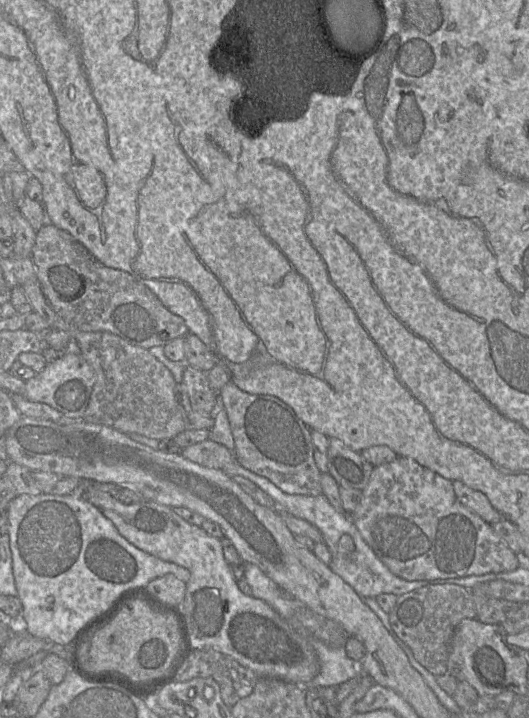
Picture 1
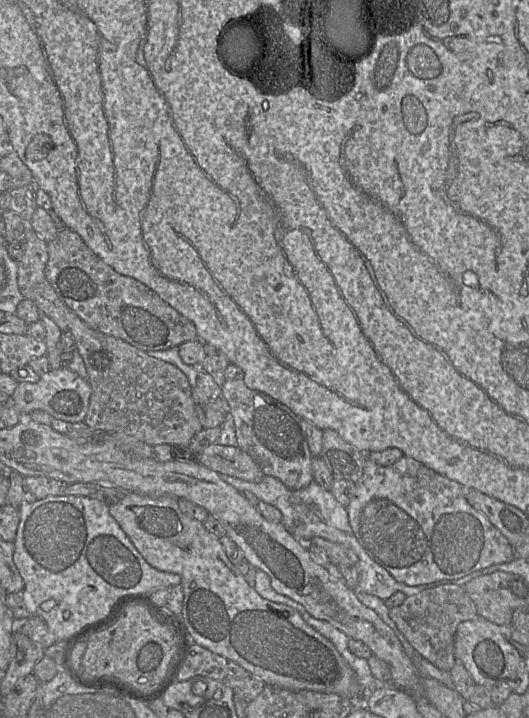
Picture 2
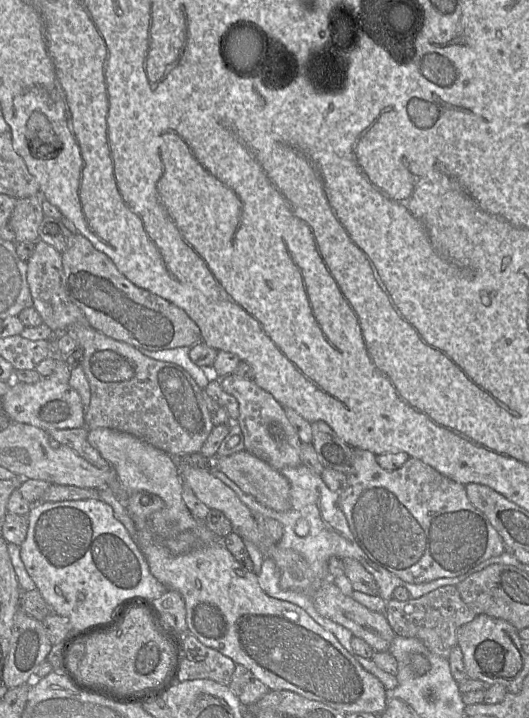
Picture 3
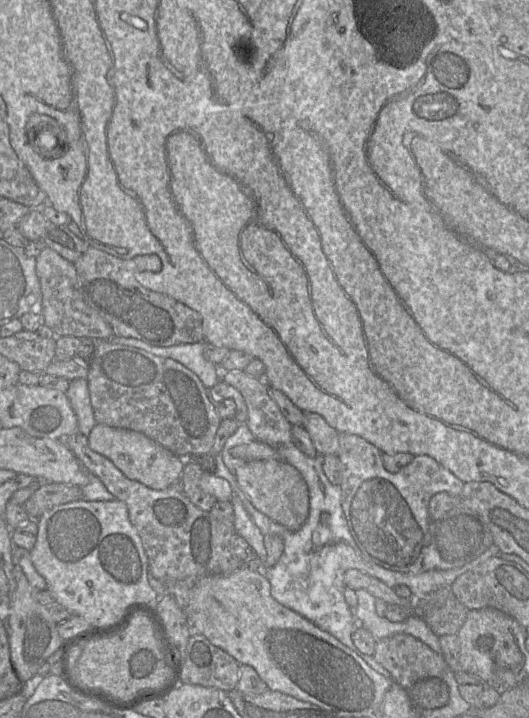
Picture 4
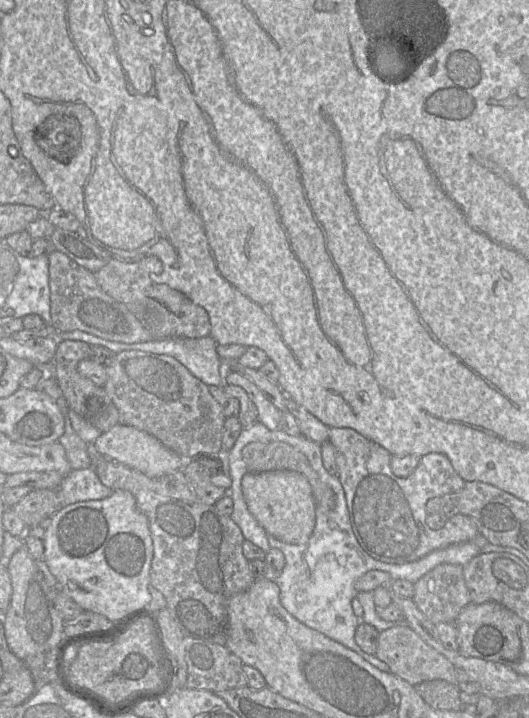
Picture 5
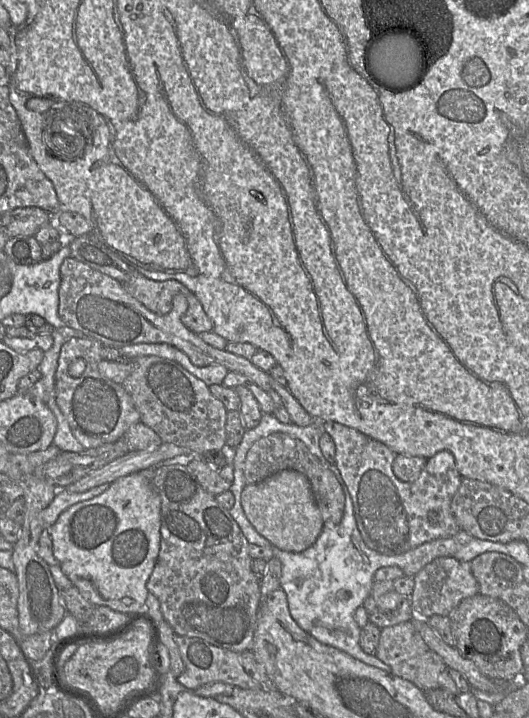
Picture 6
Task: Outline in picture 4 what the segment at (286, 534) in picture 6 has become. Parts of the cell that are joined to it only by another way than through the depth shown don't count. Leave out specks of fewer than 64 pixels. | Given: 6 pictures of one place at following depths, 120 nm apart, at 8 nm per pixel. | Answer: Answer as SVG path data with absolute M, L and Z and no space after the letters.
M253 460L239 466L235 477L253 506L291 531L299 530L309 515L309 490L300 472L282 460Z

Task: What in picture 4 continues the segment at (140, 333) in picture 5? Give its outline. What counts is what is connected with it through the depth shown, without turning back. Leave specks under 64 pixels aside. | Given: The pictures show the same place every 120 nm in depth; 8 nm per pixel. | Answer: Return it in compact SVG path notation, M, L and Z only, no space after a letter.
M47 246L35 259L36 274L42 293L41 314L44 317L44 325L53 331L54 337L112 338L112 327L85 303L76 289L77 272L74 264Z

